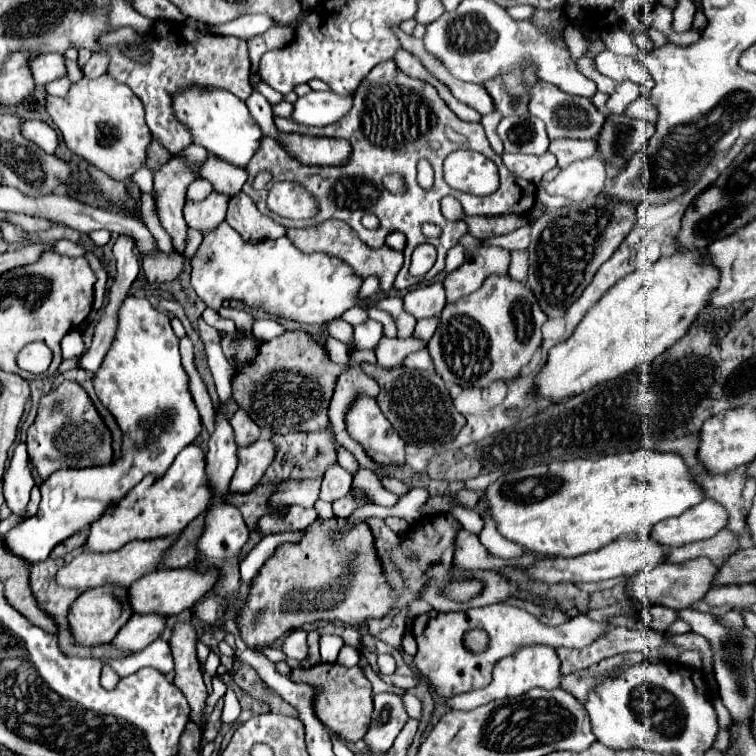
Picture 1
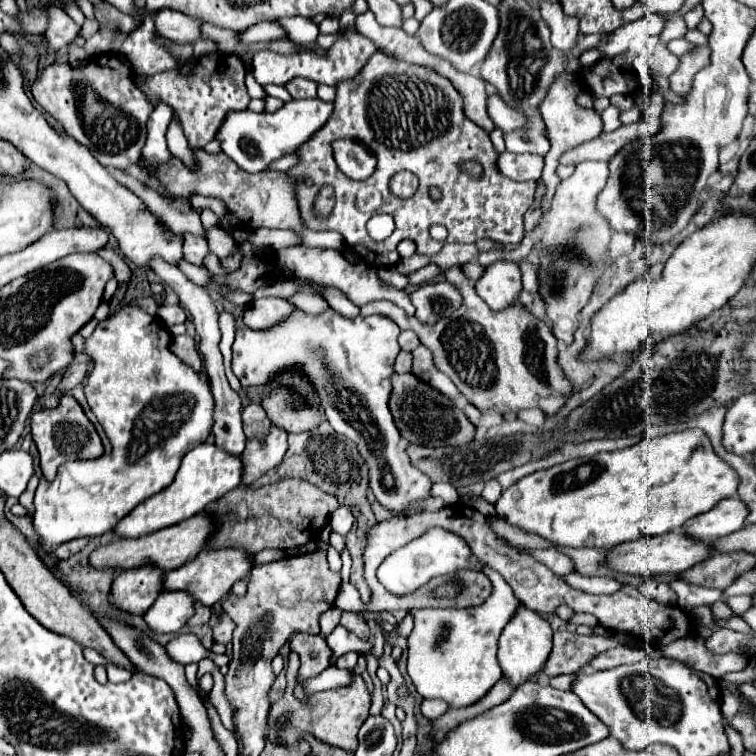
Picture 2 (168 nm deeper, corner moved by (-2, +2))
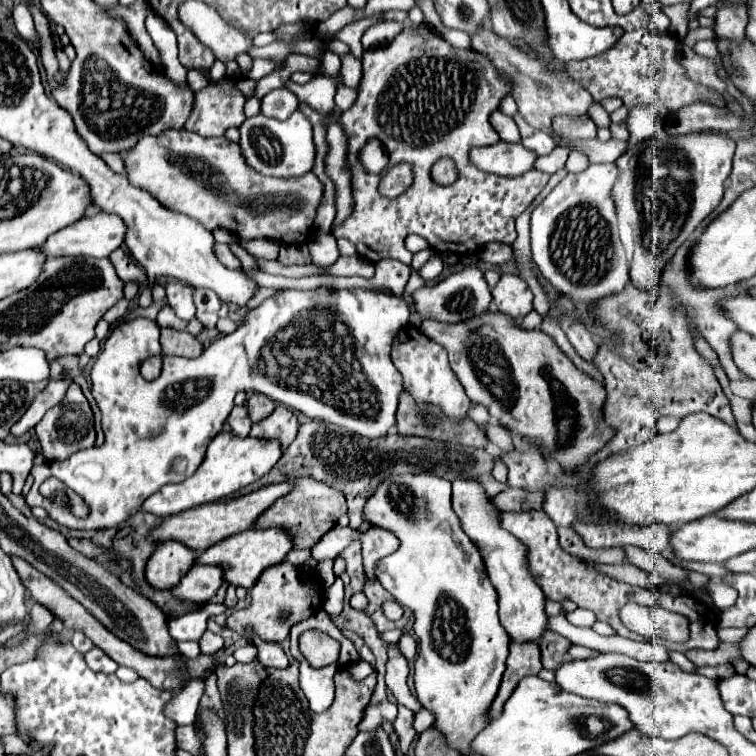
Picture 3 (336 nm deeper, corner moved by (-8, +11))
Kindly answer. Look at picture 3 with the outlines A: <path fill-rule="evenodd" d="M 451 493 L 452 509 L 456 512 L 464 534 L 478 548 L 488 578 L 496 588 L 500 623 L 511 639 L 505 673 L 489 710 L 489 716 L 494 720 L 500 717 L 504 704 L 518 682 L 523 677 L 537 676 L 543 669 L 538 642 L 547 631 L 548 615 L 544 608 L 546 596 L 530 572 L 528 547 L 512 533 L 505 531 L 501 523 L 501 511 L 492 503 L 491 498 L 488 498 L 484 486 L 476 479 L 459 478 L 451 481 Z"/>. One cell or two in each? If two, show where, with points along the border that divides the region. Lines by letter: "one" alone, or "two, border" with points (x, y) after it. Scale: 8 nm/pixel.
A: two, border (511, 641), (516, 640), (522, 643), (535, 640), (537, 642)

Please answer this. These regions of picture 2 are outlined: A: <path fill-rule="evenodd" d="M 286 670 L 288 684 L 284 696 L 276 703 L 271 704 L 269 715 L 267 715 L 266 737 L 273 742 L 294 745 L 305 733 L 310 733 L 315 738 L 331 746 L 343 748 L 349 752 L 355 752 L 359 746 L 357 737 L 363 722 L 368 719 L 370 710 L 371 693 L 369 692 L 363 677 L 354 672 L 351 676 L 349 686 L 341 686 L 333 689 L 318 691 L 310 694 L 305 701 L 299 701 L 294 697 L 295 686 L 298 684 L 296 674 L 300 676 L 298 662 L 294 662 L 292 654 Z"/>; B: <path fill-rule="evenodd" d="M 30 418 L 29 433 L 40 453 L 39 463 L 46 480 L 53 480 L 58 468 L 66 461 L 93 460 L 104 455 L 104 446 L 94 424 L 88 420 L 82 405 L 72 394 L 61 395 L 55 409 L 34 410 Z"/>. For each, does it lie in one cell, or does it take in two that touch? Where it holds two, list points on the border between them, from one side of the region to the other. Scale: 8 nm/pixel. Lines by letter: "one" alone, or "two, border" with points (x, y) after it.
A: one
B: one

